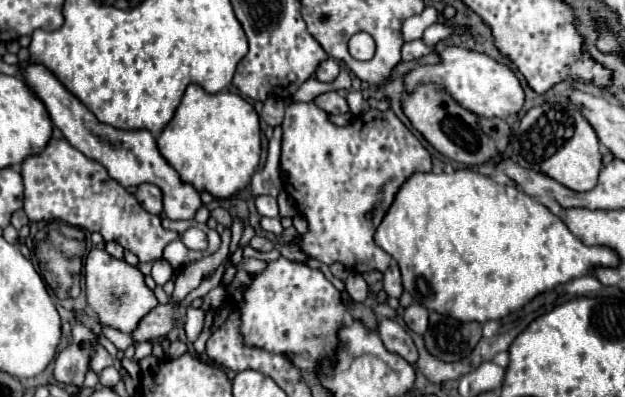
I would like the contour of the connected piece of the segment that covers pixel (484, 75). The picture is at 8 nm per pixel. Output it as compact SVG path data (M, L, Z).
M445 47L439 53L439 63L419 65L403 77L405 93L413 91L413 87L419 87L421 83L437 83L457 103L461 103L461 107L465 107L481 117L507 119L509 115L517 113L525 101L525 93L519 85L519 79L515 77L515 73L509 67L493 61L491 57L487 57L483 53L461 49L461 47Z

